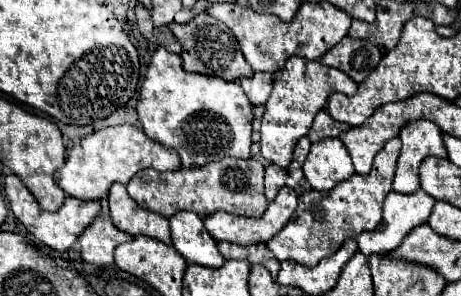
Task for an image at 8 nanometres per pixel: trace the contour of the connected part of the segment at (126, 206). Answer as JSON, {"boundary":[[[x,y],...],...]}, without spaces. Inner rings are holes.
{"boundary":[[[113,184],[107,194],[111,220],[117,228],[133,234],[133,236],[151,236],[165,244],[171,244],[171,232],[169,232],[169,220],[161,214],[153,214],[149,210],[143,210],[129,198],[123,184]]]}

